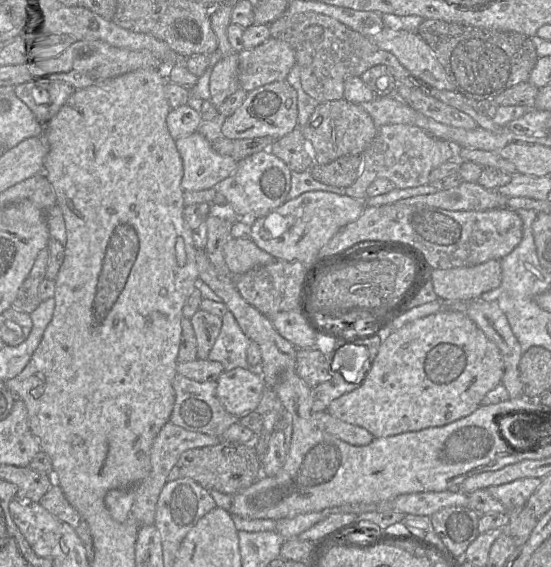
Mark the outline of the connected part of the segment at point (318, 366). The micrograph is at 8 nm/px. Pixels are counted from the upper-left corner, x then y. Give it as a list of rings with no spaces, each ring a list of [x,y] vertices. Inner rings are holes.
[[[316,347],[297,349],[296,373],[311,388],[331,379],[328,361]]]

